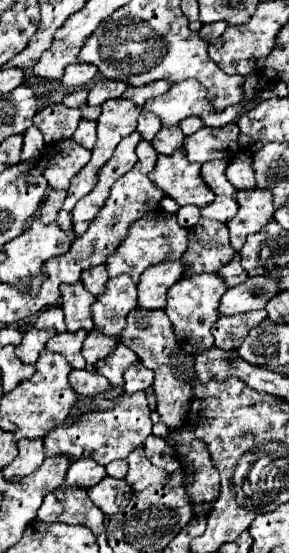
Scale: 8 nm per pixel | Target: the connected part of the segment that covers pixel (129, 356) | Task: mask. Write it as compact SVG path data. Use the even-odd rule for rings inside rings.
M118 343L116 349L108 357L104 357L104 359L100 359L96 363L96 367L98 367L100 375L104 375L110 381L112 387L118 387L118 385L124 385L124 377L122 377L124 371L130 365L134 365L136 361L140 361L138 355L132 353L132 349L128 349L122 343Z

